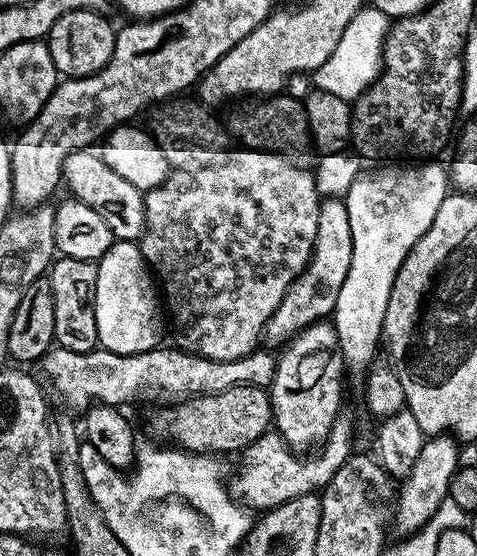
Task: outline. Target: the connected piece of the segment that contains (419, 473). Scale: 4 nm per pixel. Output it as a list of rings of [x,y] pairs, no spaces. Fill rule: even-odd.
[[[430,436],[420,448],[420,457],[412,466],[412,472],[401,479],[396,490],[396,509],[392,514],[392,526],[399,530],[399,535],[409,536],[421,530],[426,522],[440,508],[442,501],[450,492],[452,476],[460,469],[458,462],[459,443],[450,436]]]

